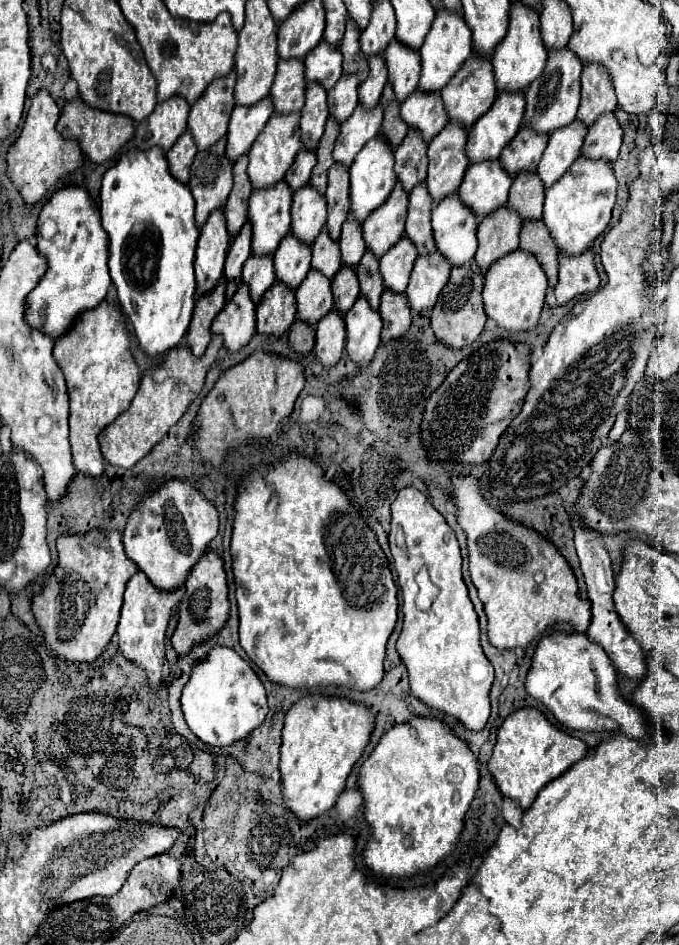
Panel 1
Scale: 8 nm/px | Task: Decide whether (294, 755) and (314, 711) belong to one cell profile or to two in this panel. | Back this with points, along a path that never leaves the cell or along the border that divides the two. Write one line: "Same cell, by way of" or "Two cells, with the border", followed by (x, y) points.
Same cell, by way of (307, 736)

